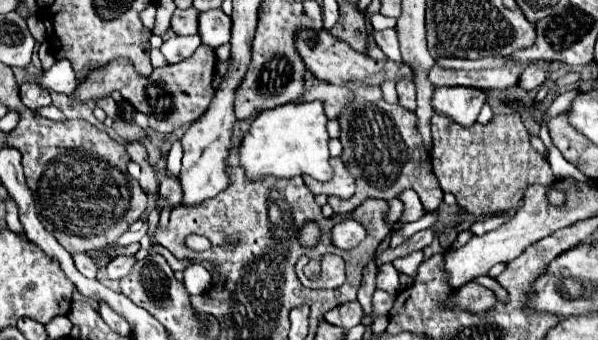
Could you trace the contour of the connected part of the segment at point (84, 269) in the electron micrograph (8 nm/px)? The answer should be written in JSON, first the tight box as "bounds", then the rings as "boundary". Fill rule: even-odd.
{"bounds":[73,254,97,278],"boundary":[[[73,254],[73,262],[75,262],[77,270],[79,270],[85,278],[95,278],[95,276],[97,276],[97,262],[95,262],[95,258],[91,258],[89,254]]]}

